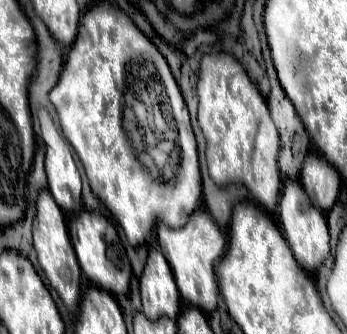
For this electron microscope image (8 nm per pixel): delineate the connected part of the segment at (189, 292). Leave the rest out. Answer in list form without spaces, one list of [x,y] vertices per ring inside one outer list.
[[[198,209],[192,215],[192,221],[188,221],[188,225],[180,229],[158,225],[156,233],[158,233],[158,245],[172,267],[172,273],[174,273],[174,279],[176,279],[176,285],[180,289],[184,303],[204,313],[212,313],[218,301],[218,279],[214,271],[214,263],[218,265],[218,261],[224,257],[226,239],[222,231],[218,229],[218,225],[214,223],[214,219],[210,217],[210,213],[204,209]]]

